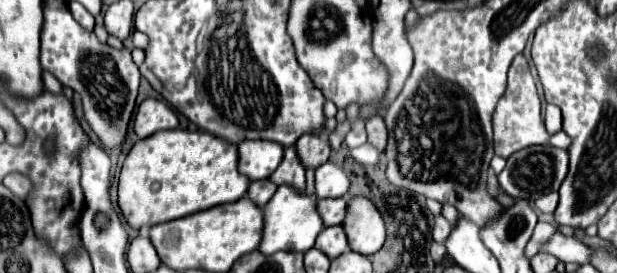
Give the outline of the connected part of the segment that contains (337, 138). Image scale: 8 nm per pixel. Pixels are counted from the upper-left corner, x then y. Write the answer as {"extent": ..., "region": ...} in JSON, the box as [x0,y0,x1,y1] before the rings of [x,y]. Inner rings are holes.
{"extent":[328,119,350,151],"region":[[[346,119],[344,123],[338,123],[338,127],[330,133],[328,141],[332,143],[332,149],[334,149],[334,151],[342,145],[342,141],[344,141],[344,137],[346,137],[346,133],[348,133],[348,131],[350,131],[350,121]]]}

